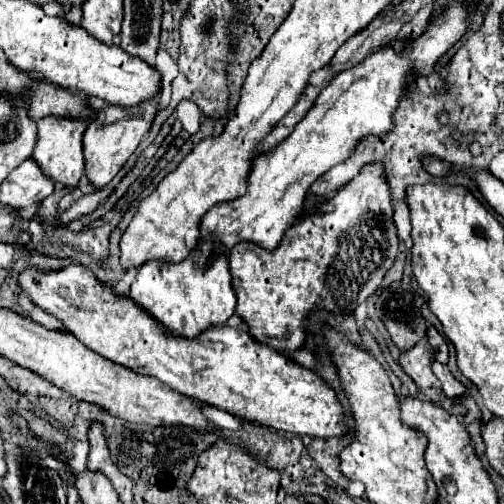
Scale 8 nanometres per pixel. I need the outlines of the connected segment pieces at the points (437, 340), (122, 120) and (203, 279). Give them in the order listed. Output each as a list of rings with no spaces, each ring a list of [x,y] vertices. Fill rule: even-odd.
[[[428,327],[428,343],[434,347],[436,361],[446,363],[448,361],[448,341],[436,331],[436,327]]]
[[[158,93],[154,99],[148,99],[146,103],[138,103],[138,107],[108,105],[100,109],[98,115],[88,123],[88,129],[84,133],[84,157],[86,157],[86,175],[94,187],[100,189],[106,183],[110,183],[112,177],[128,161],[128,157],[136,151],[142,135],[148,133],[152,127],[152,121],[158,113],[160,95],[162,93]]]
[[[200,239],[198,247],[182,263],[144,263],[144,267],[138,267],[138,275],[130,287],[130,297],[164,323],[164,327],[180,335],[184,331],[186,337],[196,337],[210,325],[226,323],[236,309],[230,261],[226,251],[218,251],[218,255],[212,253],[214,247]]]

